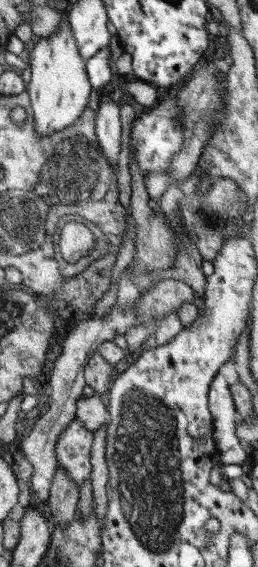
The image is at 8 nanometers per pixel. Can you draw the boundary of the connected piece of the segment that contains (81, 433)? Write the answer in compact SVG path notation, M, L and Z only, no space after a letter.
M77 419L69 421L65 429L59 434L55 443L58 466L63 466L66 476L72 484L80 489L86 480L92 478L91 446L93 446L94 433L87 430Z

